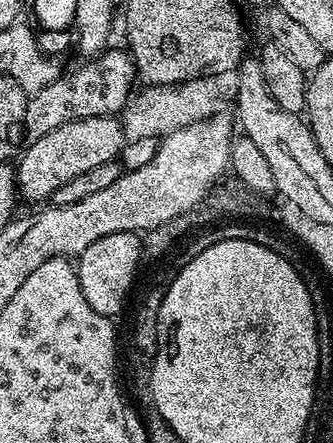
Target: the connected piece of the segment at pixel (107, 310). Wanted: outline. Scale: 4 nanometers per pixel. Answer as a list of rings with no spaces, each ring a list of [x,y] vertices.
[[[115,233],[106,235],[106,239],[98,239],[98,243],[90,243],[86,251],[78,254],[75,262],[78,283],[82,283],[82,295],[98,315],[109,319],[124,309],[128,301],[128,292],[136,281],[136,268],[142,262],[142,241],[135,233]]]

